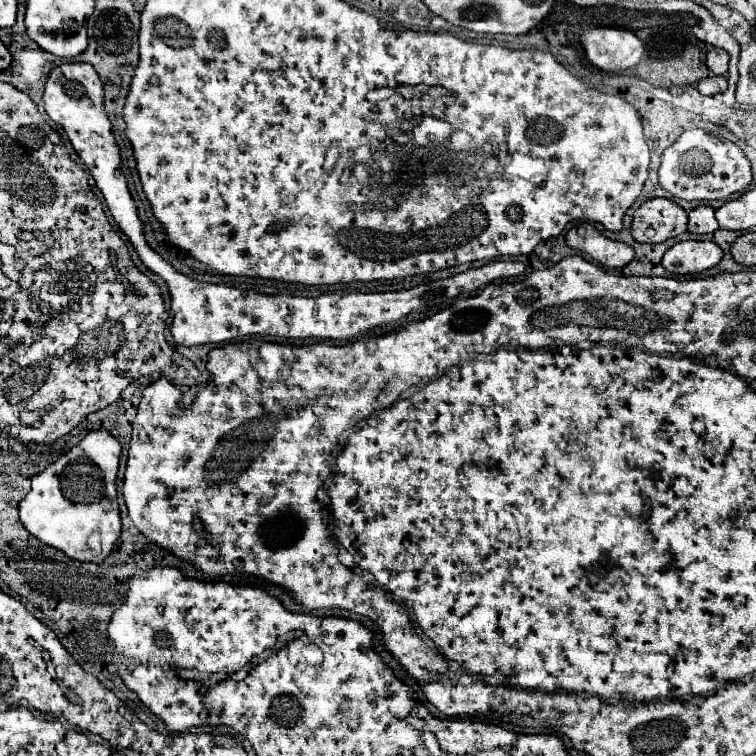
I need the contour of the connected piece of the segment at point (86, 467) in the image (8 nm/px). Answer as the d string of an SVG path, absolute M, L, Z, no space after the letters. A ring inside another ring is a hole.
M90 431L76 447L64 453L56 463L32 477L32 489L20 501L20 521L44 545L60 549L78 561L100 563L106 559L120 535L120 513L116 499L116 473L120 443L108 431ZM100 531L102 553L92 555L86 547L90 533Z

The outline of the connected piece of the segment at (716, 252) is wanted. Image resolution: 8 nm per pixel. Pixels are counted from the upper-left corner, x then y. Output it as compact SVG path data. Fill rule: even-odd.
M680 241L666 251L662 267L670 273L700 273L720 263L722 249L714 241Z

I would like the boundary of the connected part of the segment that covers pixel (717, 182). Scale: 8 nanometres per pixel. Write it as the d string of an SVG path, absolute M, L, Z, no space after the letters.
M704 129L684 131L664 153L660 163L660 185L674 197L686 201L712 201L726 199L752 183L750 161L742 149L732 141L712 137Z

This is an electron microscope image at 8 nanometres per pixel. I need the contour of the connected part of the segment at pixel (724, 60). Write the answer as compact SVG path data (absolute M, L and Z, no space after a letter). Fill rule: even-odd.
M710 49L706 55L706 65L714 75L726 75L728 71L728 55L724 49Z

